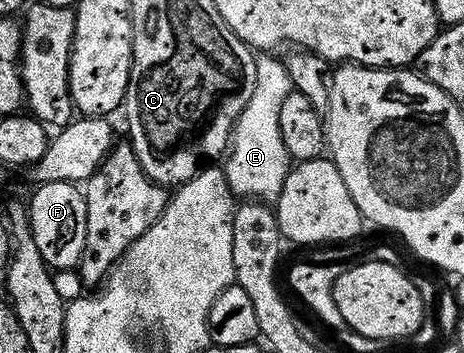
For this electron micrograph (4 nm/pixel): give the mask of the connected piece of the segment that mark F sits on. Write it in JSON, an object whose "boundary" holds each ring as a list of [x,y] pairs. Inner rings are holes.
{"boundary":[[[45,182],[34,189],[31,196],[29,223],[33,242],[41,250],[41,258],[48,268],[78,269],[79,259],[85,250],[85,210],[87,199],[76,185],[69,182]]]}

